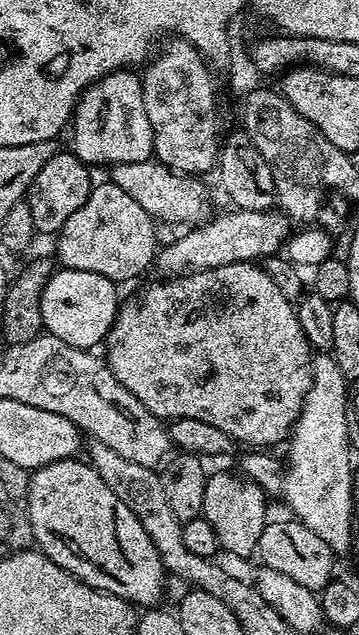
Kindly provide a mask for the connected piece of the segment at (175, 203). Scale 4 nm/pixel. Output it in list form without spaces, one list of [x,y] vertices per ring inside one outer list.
[[[154,159],[141,163],[113,165],[110,166],[109,173],[110,184],[121,187],[125,195],[137,199],[137,203],[141,203],[141,207],[145,207],[147,214],[156,222],[168,221],[171,225],[195,227],[212,216],[211,197],[207,194],[206,187],[199,182],[202,180],[177,173],[174,169],[168,169],[166,165],[160,165]]]

